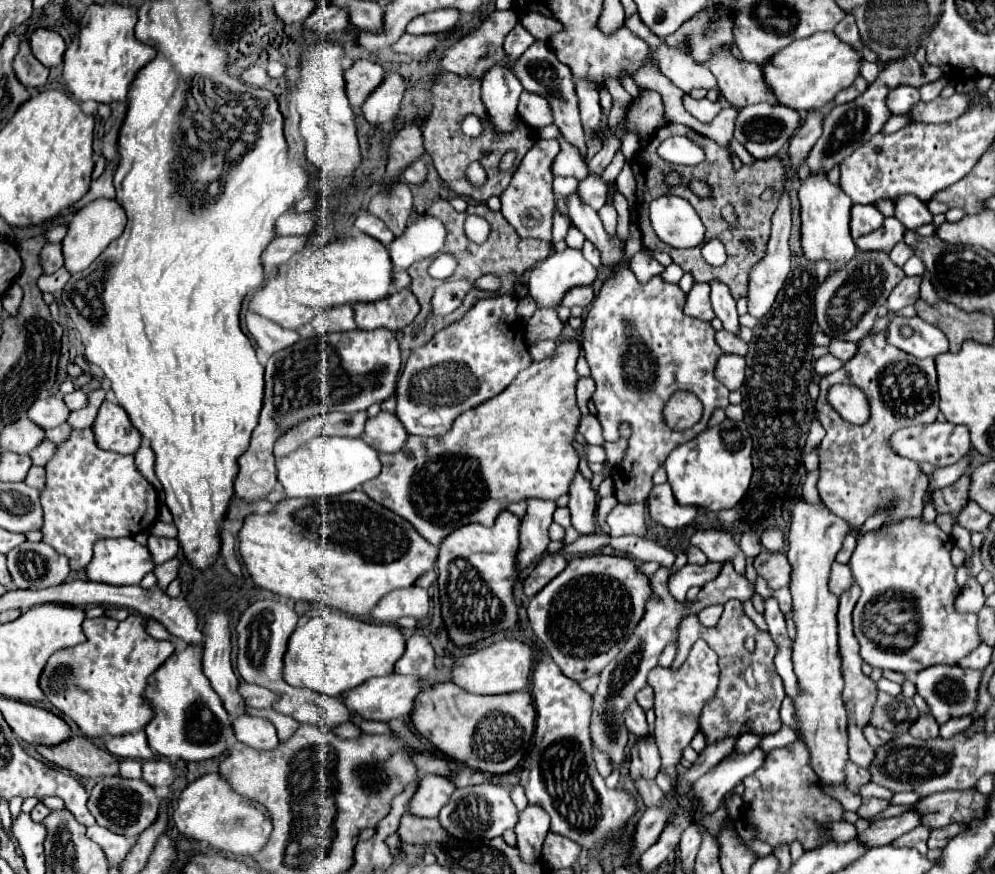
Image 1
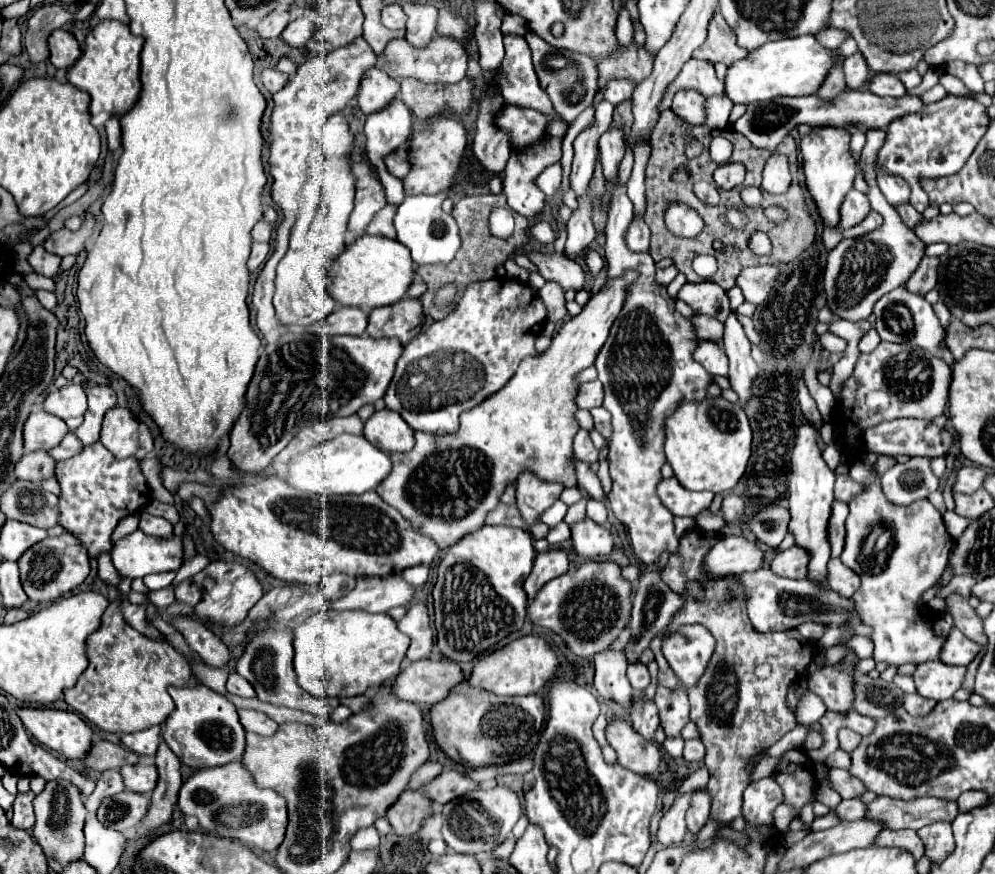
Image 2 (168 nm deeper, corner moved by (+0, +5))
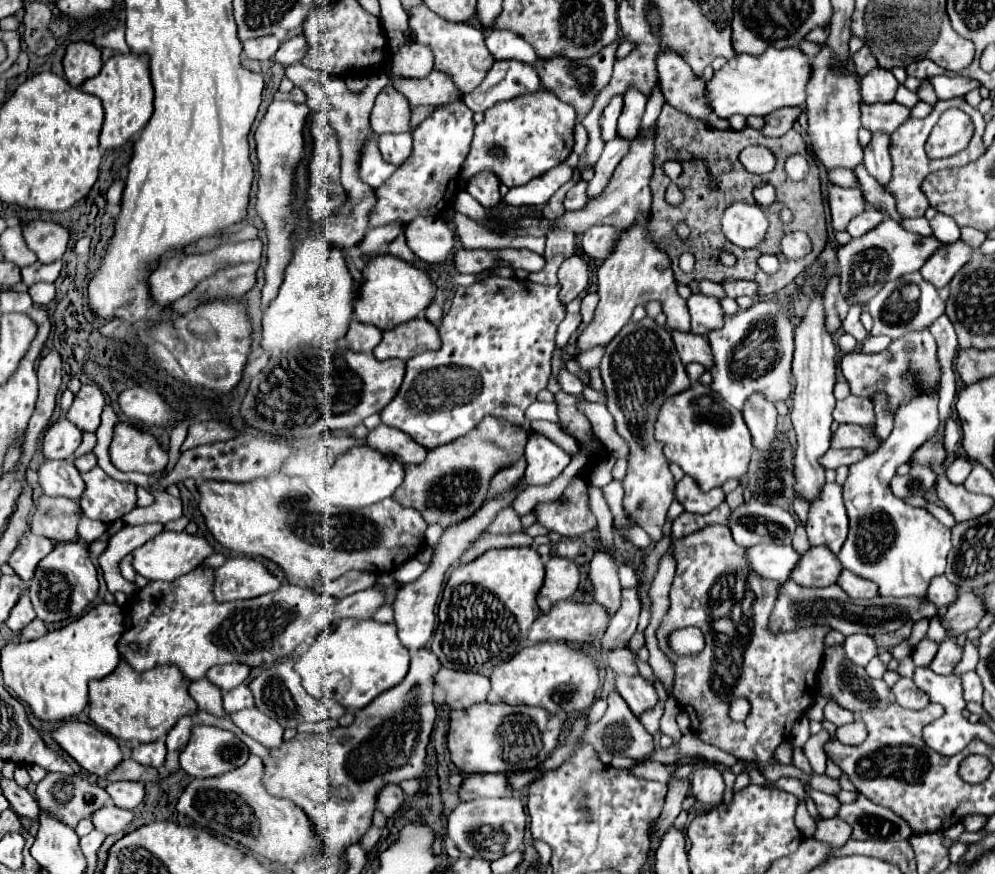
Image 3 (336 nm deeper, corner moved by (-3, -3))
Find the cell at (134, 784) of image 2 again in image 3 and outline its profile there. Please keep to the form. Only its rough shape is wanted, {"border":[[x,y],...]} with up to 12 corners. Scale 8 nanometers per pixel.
{"border":[[107,784],[115,806],[133,810],[145,800],[145,784]]}

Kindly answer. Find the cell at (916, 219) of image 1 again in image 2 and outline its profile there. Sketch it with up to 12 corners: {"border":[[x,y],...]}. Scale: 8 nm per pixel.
{"border":[[878,170],[878,188],[890,204],[908,202],[902,178]]}

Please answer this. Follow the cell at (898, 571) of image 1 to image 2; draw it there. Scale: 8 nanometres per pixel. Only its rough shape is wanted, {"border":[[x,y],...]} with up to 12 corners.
{"border":[[858,454],[840,560],[862,578],[874,660],[938,658],[920,594],[952,536],[926,498],[888,502]]}

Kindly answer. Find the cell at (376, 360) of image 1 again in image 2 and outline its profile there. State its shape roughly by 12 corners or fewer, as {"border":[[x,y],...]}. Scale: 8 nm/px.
{"border":[[396,338],[268,344],[228,458],[264,470],[300,428],[386,394]]}

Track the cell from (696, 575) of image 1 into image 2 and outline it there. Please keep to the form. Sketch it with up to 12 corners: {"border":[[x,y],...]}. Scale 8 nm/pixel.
{"border":[[744,534],[724,536],[706,556],[712,574],[764,568],[764,550]]}

